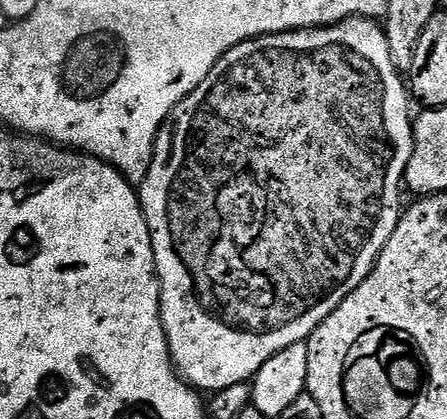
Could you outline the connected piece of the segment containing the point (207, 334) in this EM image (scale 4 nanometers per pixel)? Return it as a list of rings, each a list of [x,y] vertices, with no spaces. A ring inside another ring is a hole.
[[[353,16],[349,20],[341,20],[337,24],[328,24],[321,28],[299,28],[295,32],[274,32],[271,36],[256,36],[254,40],[241,42],[237,46],[229,49],[228,52],[216,62],[213,70],[209,70],[205,82],[201,82],[201,86],[197,86],[197,90],[193,90],[184,98],[184,100],[171,111],[167,121],[161,126],[159,137],[155,140],[155,153],[153,154],[153,162],[149,166],[149,174],[145,178],[145,182],[138,185],[137,191],[139,201],[143,207],[143,213],[147,219],[147,225],[151,231],[153,254],[155,255],[155,273],[159,276],[161,318],[163,319],[165,334],[169,342],[171,361],[175,363],[175,371],[178,372],[192,388],[198,390],[200,393],[214,394],[223,392],[225,386],[248,383],[248,381],[259,373],[261,366],[265,366],[265,362],[269,362],[269,358],[273,358],[273,354],[285,350],[285,346],[304,343],[315,327],[325,318],[329,318],[329,314],[333,314],[333,310],[337,310],[337,306],[341,306],[341,302],[345,302],[345,298],[349,294],[353,294],[353,290],[357,290],[357,286],[361,286],[361,282],[370,274],[372,266],[375,265],[375,259],[381,254],[385,242],[389,242],[389,234],[393,234],[393,230],[397,226],[401,215],[399,191],[402,193],[405,188],[405,177],[407,175],[407,167],[409,166],[409,158],[413,154],[415,130],[413,127],[413,112],[407,109],[407,100],[409,101],[408,85],[405,83],[399,67],[393,62],[393,54],[389,52],[389,42],[387,41],[386,31],[384,31],[380,25],[378,28],[375,24],[378,23],[376,23],[374,19]]]

